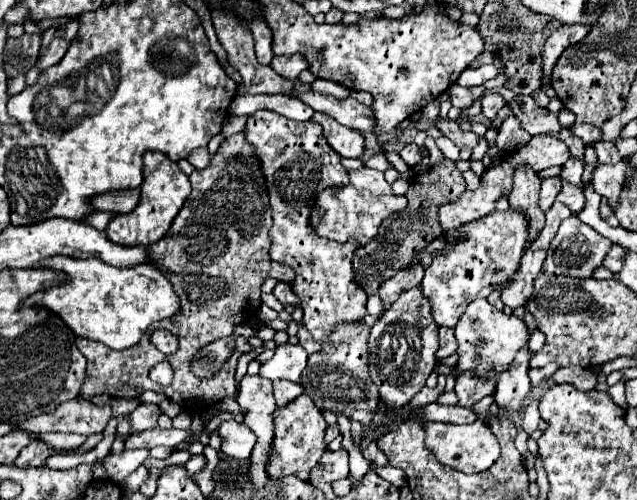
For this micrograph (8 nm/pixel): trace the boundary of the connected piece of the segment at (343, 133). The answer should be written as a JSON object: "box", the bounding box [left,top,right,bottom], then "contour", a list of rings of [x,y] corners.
{"box":[313,113,365,157],"contour":[[[315,113],[313,121],[323,127],[323,135],[335,153],[339,153],[341,157],[361,157],[365,145],[359,131],[349,129],[337,123],[333,117],[321,115],[321,113]]]}

